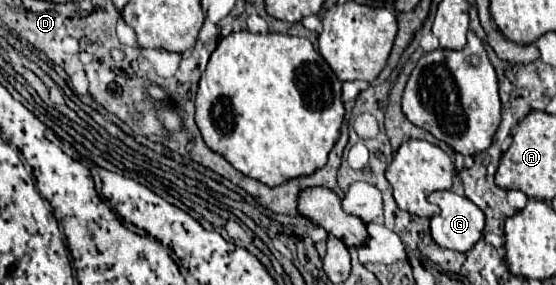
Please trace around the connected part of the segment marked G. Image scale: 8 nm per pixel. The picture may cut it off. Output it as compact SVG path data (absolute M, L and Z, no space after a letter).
M437 191L437 193L431 193L429 195L429 201L435 203L435 205L439 205L439 209L441 209L441 213L431 219L431 235L433 235L433 241L439 247L465 253L465 251L469 251L483 237L485 215L467 197L457 195L455 191Z

